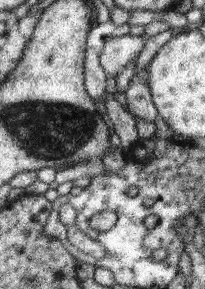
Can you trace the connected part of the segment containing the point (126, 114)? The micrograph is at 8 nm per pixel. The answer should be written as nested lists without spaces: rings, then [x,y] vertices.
[[[112,94],[105,96],[104,103],[106,104],[108,118],[112,122],[112,128],[121,140],[121,147],[126,152],[130,152],[134,144],[137,144],[140,139],[136,128],[137,117],[127,108],[124,108]]]

